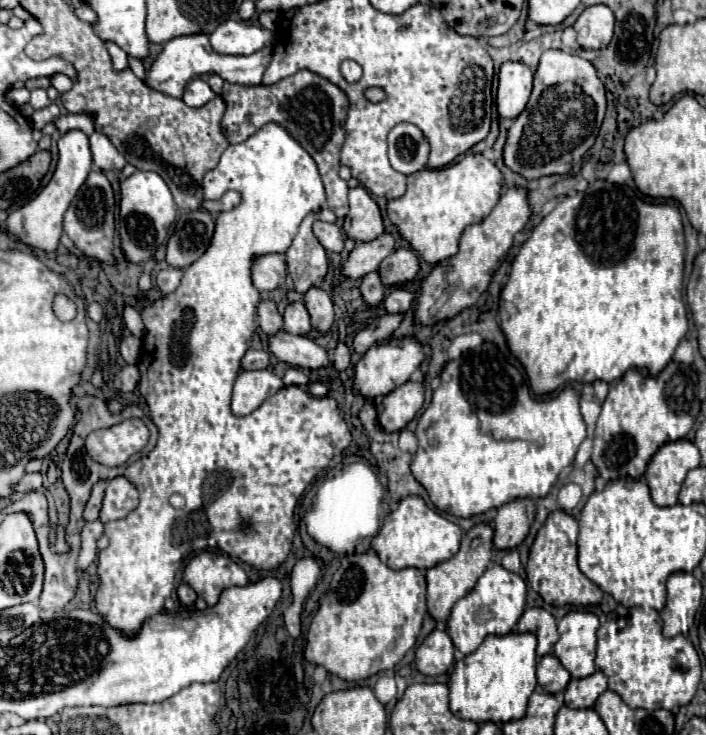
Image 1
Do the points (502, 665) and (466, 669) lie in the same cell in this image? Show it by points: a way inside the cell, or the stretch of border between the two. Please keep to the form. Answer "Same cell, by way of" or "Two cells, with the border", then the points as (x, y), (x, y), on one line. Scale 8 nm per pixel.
Same cell, by way of (488, 671)

